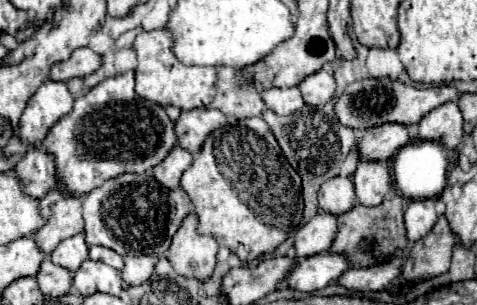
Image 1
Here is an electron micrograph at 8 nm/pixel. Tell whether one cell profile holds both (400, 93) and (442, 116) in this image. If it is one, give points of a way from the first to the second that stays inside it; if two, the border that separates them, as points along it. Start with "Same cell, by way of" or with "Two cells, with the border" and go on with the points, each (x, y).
Two cells, with the border (416, 127), (417, 123), (420, 123), (420, 120), (434, 108), (446, 102), (457, 101)

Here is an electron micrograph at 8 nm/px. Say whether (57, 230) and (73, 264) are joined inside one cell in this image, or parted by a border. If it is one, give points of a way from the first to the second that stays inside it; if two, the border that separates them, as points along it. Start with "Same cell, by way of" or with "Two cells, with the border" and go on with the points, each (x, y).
Two cells, with the border (48, 256), (62, 240), (84, 233)

